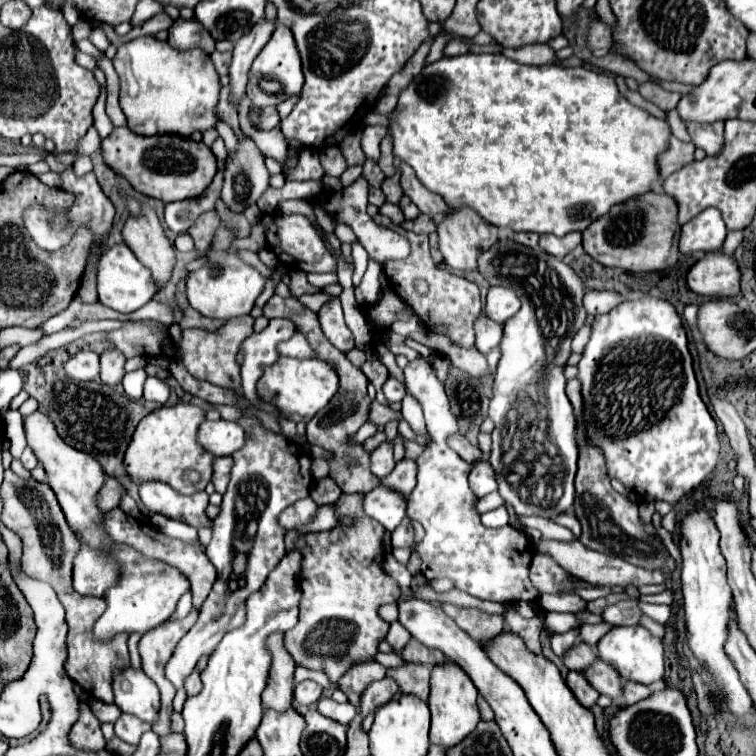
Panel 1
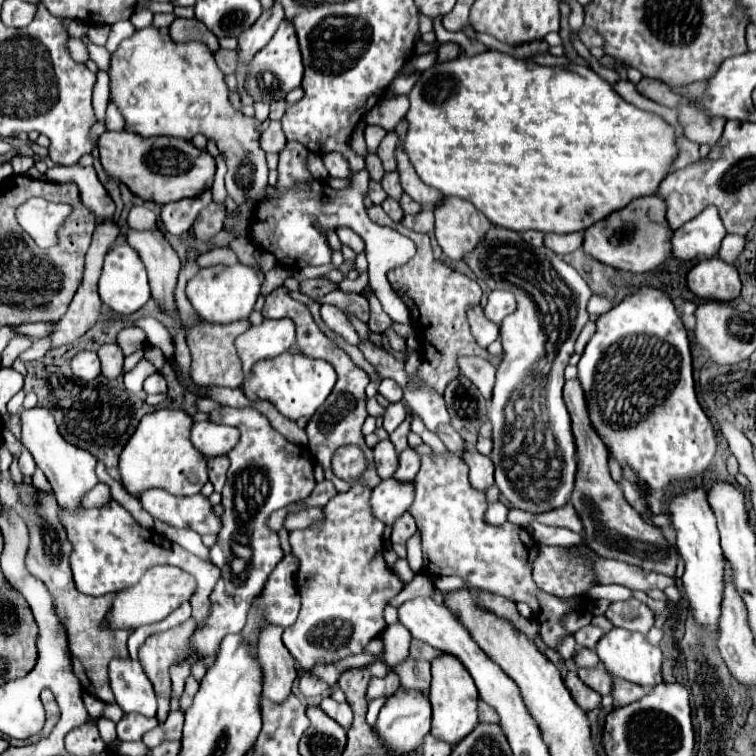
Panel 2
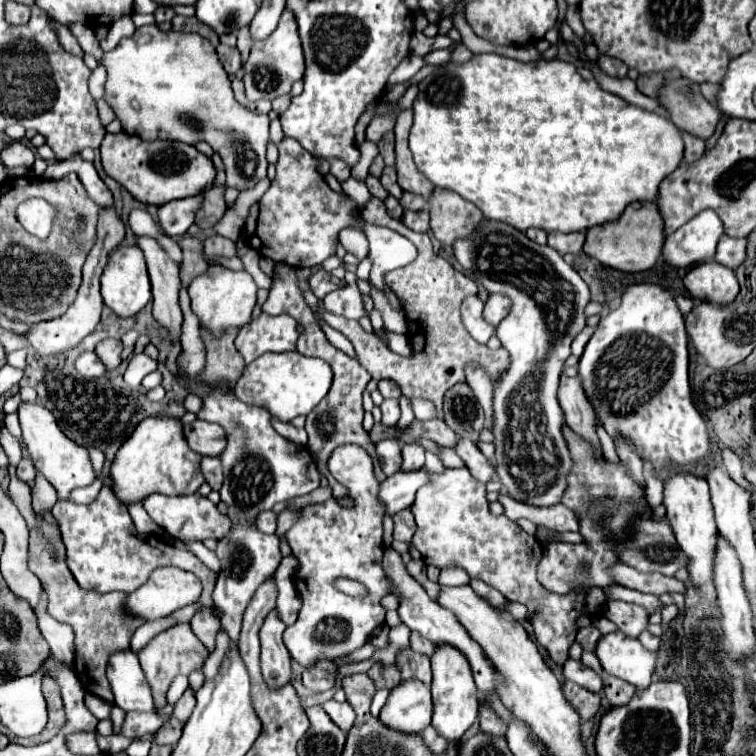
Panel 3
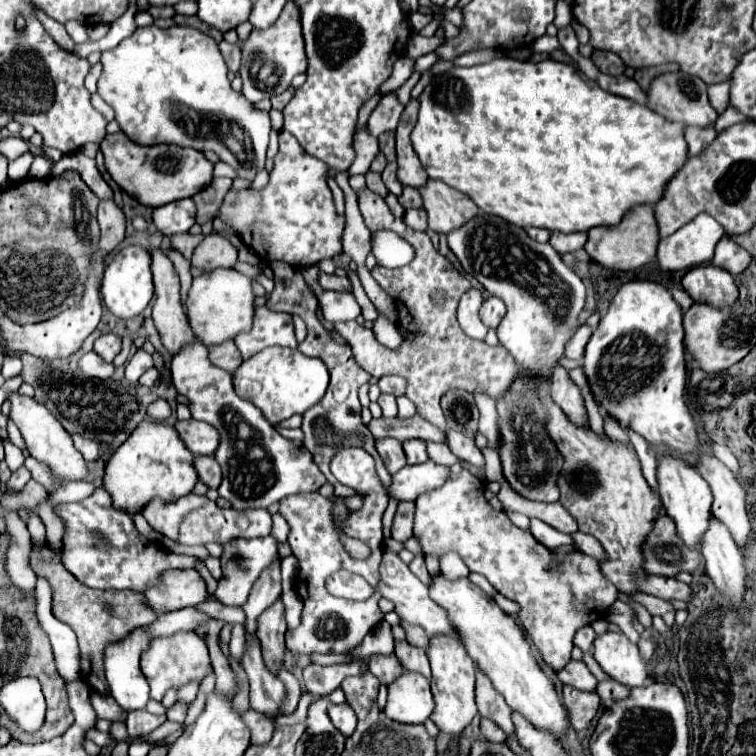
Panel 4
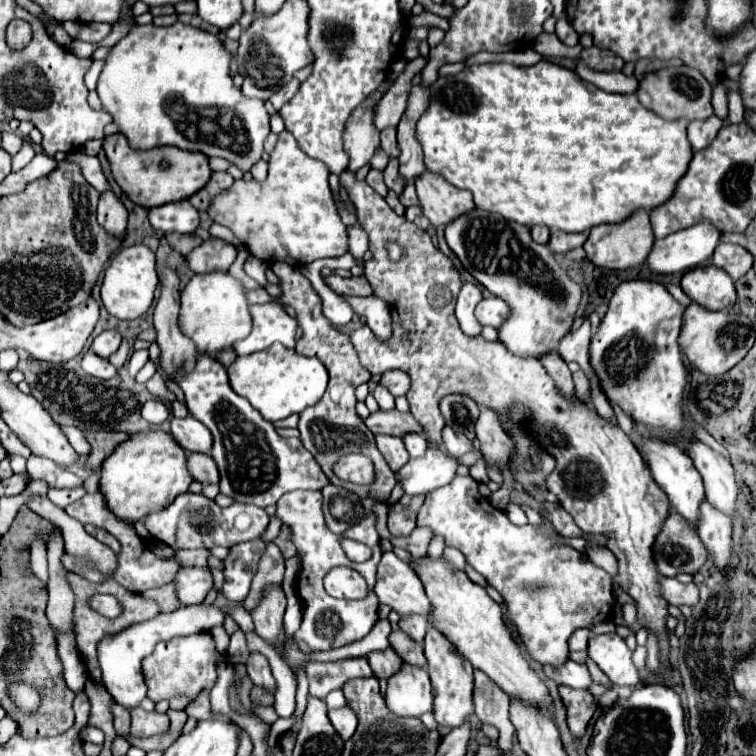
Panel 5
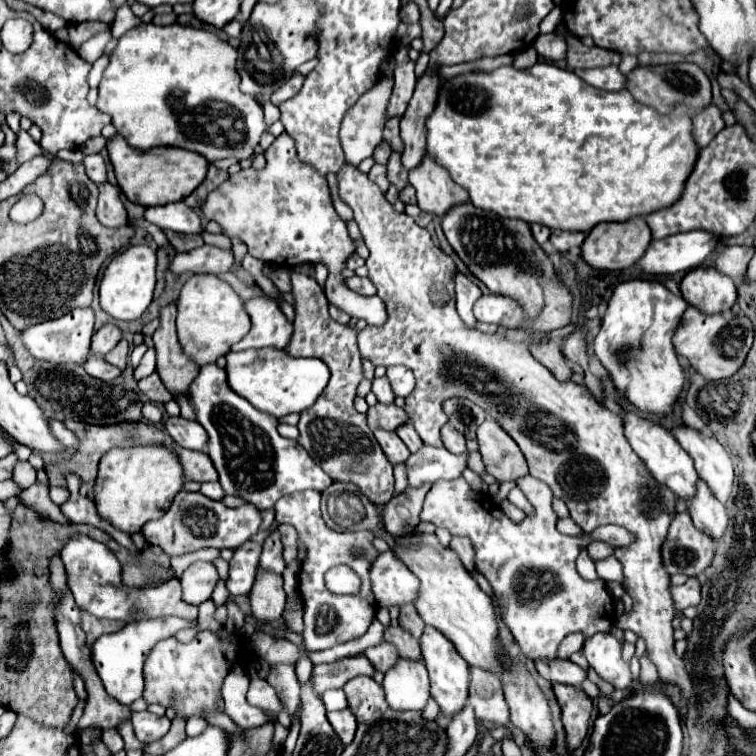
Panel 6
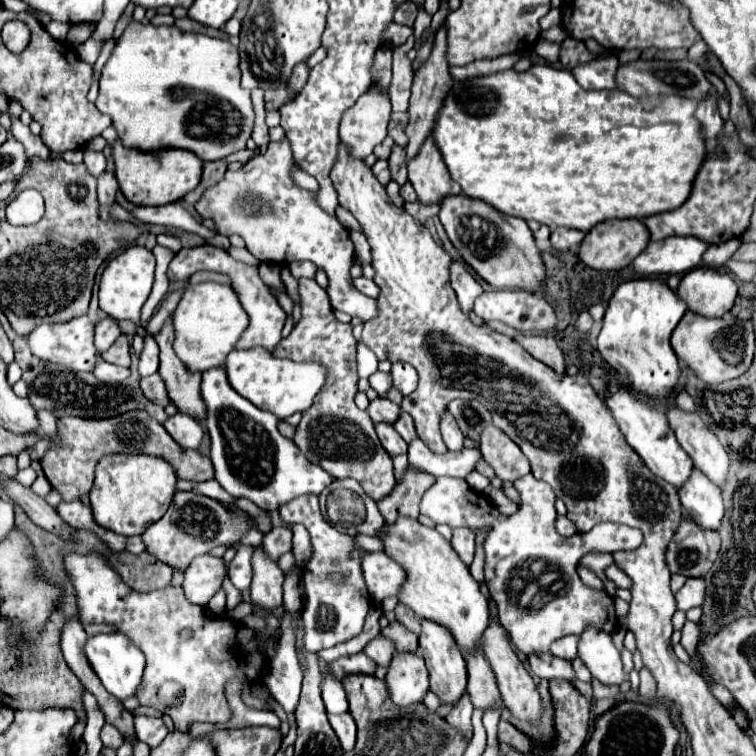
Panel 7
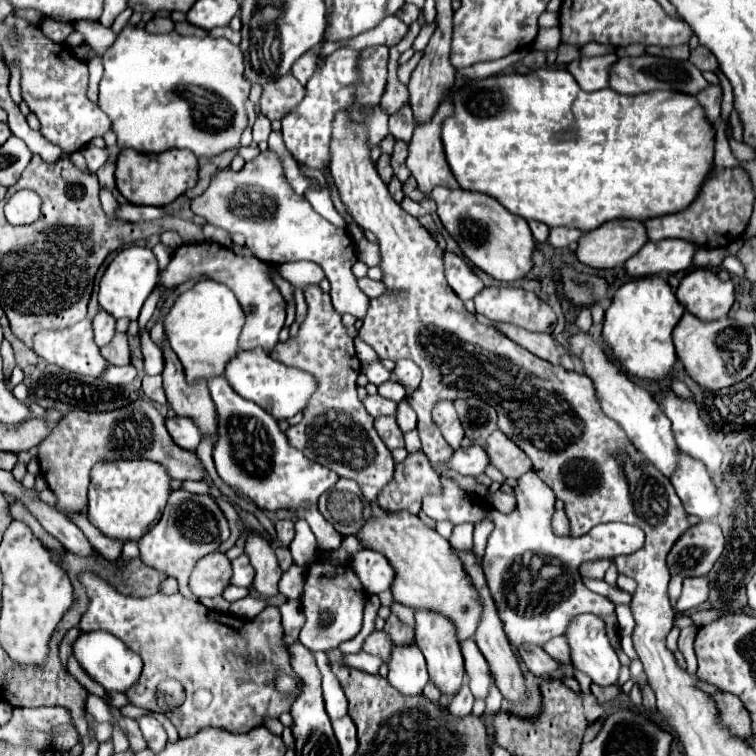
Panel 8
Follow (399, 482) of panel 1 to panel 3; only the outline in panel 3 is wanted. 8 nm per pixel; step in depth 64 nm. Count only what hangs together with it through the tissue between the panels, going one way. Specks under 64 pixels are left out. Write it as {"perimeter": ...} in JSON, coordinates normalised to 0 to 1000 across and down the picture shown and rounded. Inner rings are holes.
{"perimeter":[[[532,587],[532,622],[542,624],[561,616],[561,593],[556,587]]]}

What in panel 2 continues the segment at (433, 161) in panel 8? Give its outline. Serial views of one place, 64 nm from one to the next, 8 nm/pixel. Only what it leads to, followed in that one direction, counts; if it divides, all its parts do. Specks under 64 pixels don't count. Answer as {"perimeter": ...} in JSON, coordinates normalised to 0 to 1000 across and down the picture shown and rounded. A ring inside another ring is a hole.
{"perimeter":[[[603,259],[585,262],[574,275],[574,286],[577,317],[587,336],[601,344],[611,344],[614,333],[622,333],[651,299],[638,280],[630,280],[624,267]]]}

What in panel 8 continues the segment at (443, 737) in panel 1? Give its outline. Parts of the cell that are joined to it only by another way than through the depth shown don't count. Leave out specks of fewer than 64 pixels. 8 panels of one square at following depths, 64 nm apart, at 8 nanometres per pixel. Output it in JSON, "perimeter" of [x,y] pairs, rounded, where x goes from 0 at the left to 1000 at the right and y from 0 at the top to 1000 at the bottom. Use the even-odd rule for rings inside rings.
{"perimeter":[[[550,807],[548,810],[550,828],[548,828],[548,849],[556,854],[563,876],[566,876],[566,889],[569,899],[582,910],[585,918],[601,918],[606,915],[608,905],[614,902],[614,870],[608,862],[608,852],[603,844],[603,828],[598,825],[595,817],[582,815],[579,810],[566,810],[566,807]]]}

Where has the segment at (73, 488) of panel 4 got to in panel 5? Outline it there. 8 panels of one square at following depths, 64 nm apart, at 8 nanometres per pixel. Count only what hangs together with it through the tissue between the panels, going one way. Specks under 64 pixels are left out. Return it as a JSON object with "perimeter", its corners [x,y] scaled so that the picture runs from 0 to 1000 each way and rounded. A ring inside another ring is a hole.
{"perimeter":[[[106,643],[106,646],[98,646],[98,648],[90,648],[90,646],[66,646],[63,648],[63,659],[79,669],[79,672],[87,672],[93,664],[103,661],[106,656],[111,656],[114,648]]]}

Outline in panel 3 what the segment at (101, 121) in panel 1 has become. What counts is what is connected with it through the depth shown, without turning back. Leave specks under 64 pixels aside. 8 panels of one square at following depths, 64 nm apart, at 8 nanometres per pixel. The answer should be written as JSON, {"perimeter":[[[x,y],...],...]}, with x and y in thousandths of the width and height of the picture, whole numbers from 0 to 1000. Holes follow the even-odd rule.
{"perimeter":[[[130,85],[127,93],[122,93],[119,108],[116,108],[119,124],[122,124],[124,130],[135,130],[135,127],[138,127],[138,106],[140,106],[140,90],[138,90],[135,85]]]}

